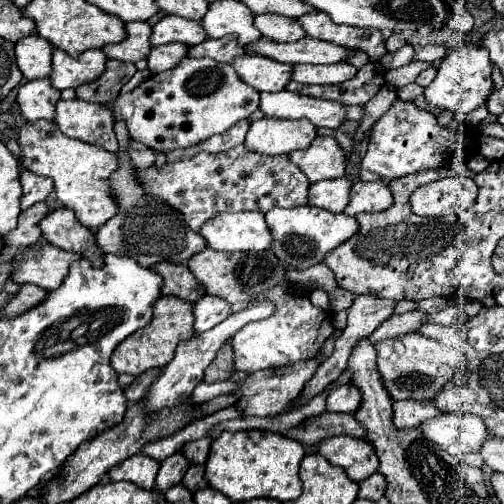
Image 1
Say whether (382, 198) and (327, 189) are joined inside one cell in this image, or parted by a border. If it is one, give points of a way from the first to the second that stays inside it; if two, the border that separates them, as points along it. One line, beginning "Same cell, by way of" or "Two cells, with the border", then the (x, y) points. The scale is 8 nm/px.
Two cells, with the border (343, 213), (344, 208), (348, 205), (349, 202), (349, 195), (351, 187), (353, 186), (353, 182)

